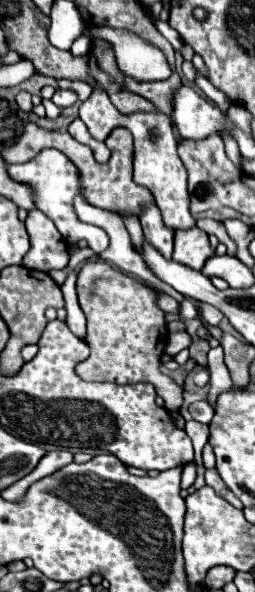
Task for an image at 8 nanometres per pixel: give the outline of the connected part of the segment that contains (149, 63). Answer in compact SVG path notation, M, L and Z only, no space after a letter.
M88 26L84 36L90 40L106 40L114 46L118 70L136 82L156 82L172 76L172 66L154 44L142 40L134 32L110 26Z

